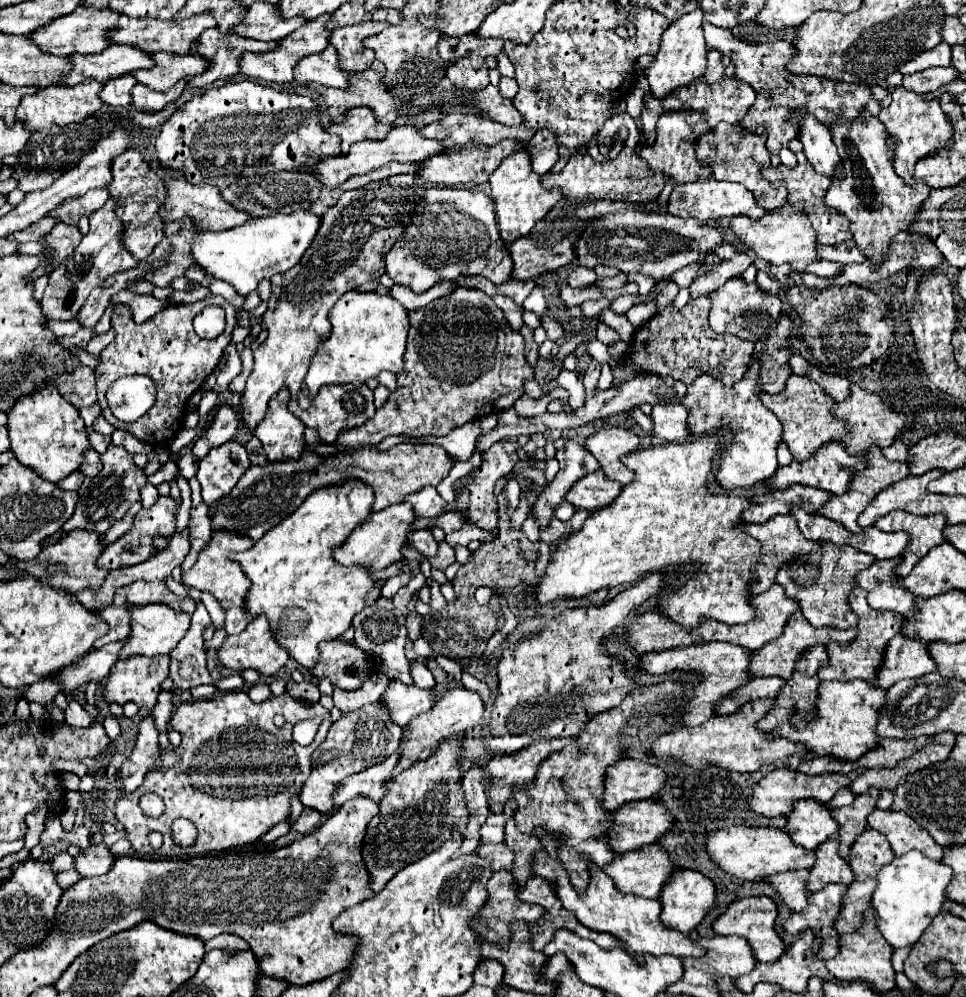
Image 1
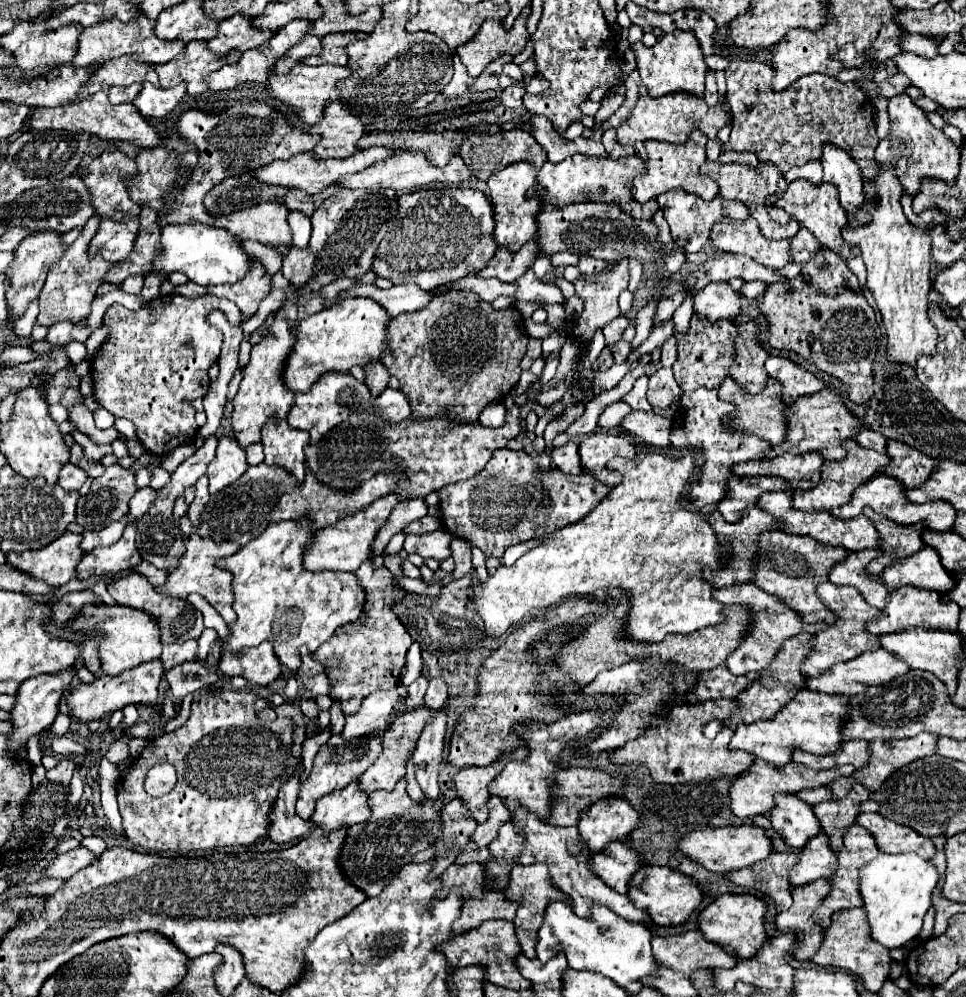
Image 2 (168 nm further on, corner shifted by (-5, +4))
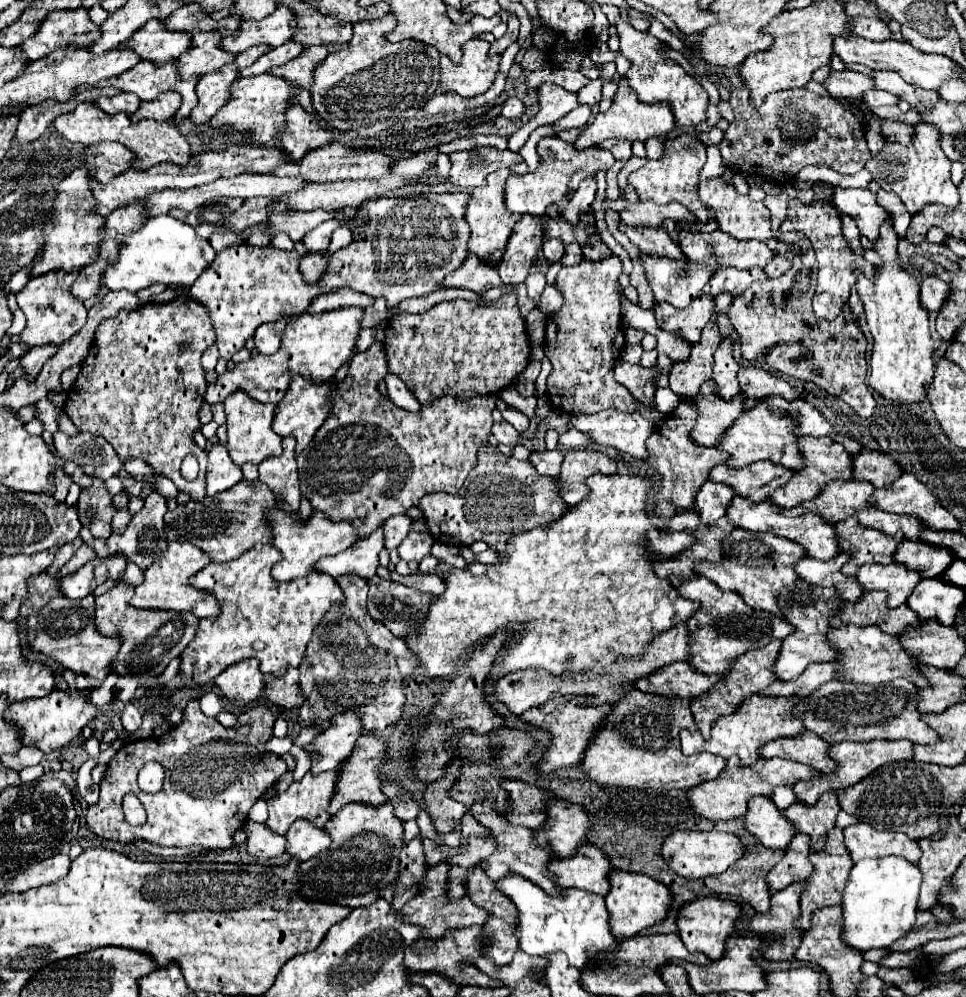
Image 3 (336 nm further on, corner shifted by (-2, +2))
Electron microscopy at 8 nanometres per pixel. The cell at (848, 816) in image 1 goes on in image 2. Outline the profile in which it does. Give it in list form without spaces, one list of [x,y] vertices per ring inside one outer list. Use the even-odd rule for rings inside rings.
[[[855,786],[843,800],[829,800],[819,802],[813,806],[813,812],[817,814],[817,820],[821,822],[821,830],[829,838],[829,846],[839,852],[843,848],[843,832],[851,824],[855,824],[859,816],[859,804],[869,798],[869,792]]]

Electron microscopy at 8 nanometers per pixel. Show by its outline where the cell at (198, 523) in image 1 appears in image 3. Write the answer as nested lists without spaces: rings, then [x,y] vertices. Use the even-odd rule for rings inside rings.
[[[180,294],[168,304],[150,302],[136,310],[122,310],[114,318],[106,318],[98,324],[92,348],[84,358],[74,388],[68,392],[66,414],[84,432],[98,434],[110,442],[122,460],[128,460],[128,456],[140,458],[150,464],[156,474],[170,478],[178,490],[188,492],[192,500],[204,500],[207,452],[194,442],[194,432],[202,428],[198,410],[206,392],[206,378],[200,366],[200,356],[214,342],[216,332],[208,308],[192,300],[188,294]],[[182,342],[188,344],[186,350],[180,350]],[[188,454],[196,456],[200,462],[200,476],[194,482],[188,482],[180,476],[180,464]]]

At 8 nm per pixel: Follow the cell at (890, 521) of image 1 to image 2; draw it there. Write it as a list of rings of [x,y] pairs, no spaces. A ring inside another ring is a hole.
[[[865,508],[863,514],[873,522],[875,530],[879,532],[881,538],[881,556],[875,558],[875,562],[869,562],[865,566],[865,570],[869,574],[881,574],[883,568],[899,558],[907,558],[915,552],[919,552],[925,544],[921,540],[921,532],[925,530],[923,522],[917,522],[913,526],[901,526],[895,524],[883,516],[879,516],[877,512]]]

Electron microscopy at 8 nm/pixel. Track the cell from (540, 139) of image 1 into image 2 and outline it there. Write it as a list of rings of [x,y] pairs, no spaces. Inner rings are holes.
[[[511,130],[511,132],[501,132],[501,134],[485,134],[485,136],[471,136],[461,144],[459,156],[463,158],[463,162],[469,166],[469,170],[473,170],[473,176],[487,182],[487,178],[493,172],[503,170],[505,166],[513,164],[513,162],[529,162],[533,168],[541,168],[547,162],[547,154],[545,150],[537,144],[537,140],[525,132],[525,130]]]

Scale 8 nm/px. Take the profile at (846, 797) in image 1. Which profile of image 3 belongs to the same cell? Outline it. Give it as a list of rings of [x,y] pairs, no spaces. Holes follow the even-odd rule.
[[[778,786],[778,788],[770,794],[770,798],[772,798],[772,801],[780,808],[780,810],[784,810],[786,809],[786,806],[794,804],[798,796],[794,794],[792,788],[788,788],[788,786]]]

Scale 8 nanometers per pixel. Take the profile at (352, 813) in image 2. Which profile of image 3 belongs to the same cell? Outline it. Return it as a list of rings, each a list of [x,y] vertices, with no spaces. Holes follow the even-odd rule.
[[[296,820],[290,826],[290,830],[286,832],[286,838],[288,838],[286,850],[292,856],[296,856],[300,862],[326,852],[326,848],[330,848],[330,840],[332,840],[332,836],[326,832],[326,828],[318,828],[310,820]]]

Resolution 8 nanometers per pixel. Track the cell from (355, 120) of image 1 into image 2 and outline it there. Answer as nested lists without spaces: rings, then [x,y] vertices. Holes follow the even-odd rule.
[[[329,102],[325,104],[323,118],[307,132],[319,136],[319,142],[311,152],[313,158],[347,158],[357,152],[355,144],[363,134],[363,124],[359,116],[341,106],[341,102]]]

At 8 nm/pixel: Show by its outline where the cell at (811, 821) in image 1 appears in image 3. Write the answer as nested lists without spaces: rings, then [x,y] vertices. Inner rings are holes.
[[[754,796],[744,816],[746,828],[766,848],[786,850],[792,838],[798,834],[796,826],[784,816],[784,812],[772,802],[770,796]]]

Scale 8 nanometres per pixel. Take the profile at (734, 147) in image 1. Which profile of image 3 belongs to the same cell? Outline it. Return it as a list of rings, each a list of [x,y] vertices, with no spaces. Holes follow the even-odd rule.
[[[714,176],[714,178],[706,178],[698,184],[698,196],[700,200],[714,210],[716,220],[720,230],[726,230],[730,236],[740,236],[740,238],[756,238],[766,242],[774,252],[782,254],[780,246],[776,244],[778,240],[772,236],[770,232],[770,210],[764,206],[764,202],[752,202],[748,196],[740,196],[734,188],[734,184],[726,182],[722,176]]]

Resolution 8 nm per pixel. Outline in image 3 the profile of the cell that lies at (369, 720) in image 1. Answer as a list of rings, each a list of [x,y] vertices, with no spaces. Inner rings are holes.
[[[338,766],[336,770],[322,772],[322,774],[318,774],[318,776],[314,776],[312,772],[306,772],[306,776],[304,776],[302,780],[292,782],[292,786],[290,786],[284,794],[280,794],[276,800],[270,802],[270,812],[268,812],[268,820],[266,820],[266,822],[270,824],[270,828],[272,828],[274,832],[278,832],[278,834],[286,834],[288,828],[290,828],[290,824],[292,824],[294,820],[298,820],[298,818],[308,818],[308,820],[312,820],[314,824],[324,826],[326,820],[330,818],[328,806],[330,806],[330,802],[332,802],[334,790],[336,790],[338,770],[340,770],[340,766]]]

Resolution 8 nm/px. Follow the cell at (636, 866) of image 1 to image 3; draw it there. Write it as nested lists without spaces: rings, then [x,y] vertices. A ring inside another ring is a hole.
[[[582,844],[578,852],[570,858],[554,858],[550,872],[556,876],[556,882],[564,888],[580,888],[606,896],[610,892],[610,872],[612,860],[592,844]]]

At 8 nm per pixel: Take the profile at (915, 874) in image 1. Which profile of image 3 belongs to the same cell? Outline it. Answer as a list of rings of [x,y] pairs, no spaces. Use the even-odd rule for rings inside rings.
[[[886,856],[856,862],[848,876],[842,900],[844,910],[842,938],[846,940],[846,944],[866,952],[872,948],[888,948],[896,940],[904,938],[916,922],[920,884],[922,884],[920,868],[904,858]]]

